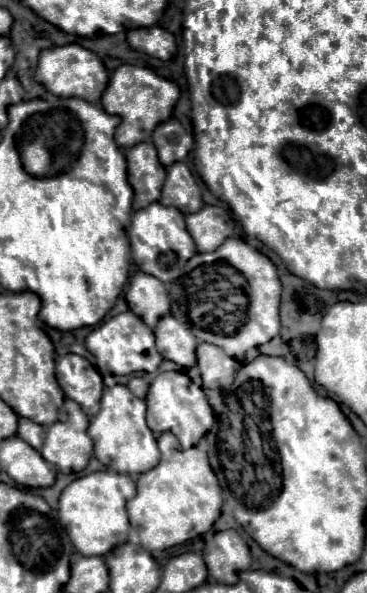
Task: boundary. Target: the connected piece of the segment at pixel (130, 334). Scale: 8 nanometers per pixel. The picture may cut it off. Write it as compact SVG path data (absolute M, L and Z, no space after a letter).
M131 311L119 313L119 315L111 317L109 321L103 321L101 325L97 325L85 339L85 345L95 355L97 365L101 369L107 369L113 375L131 375L131 373L139 373L139 371L153 373L153 371L157 371L159 363L163 361L161 353L157 353L157 349L155 349L153 329L149 329Z

